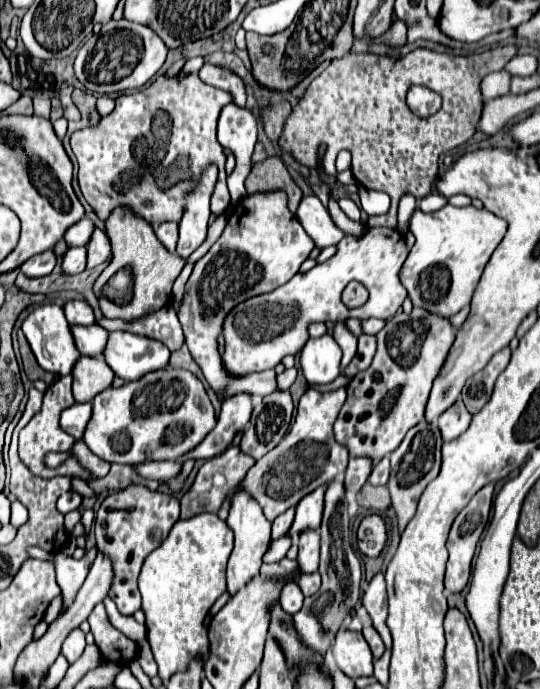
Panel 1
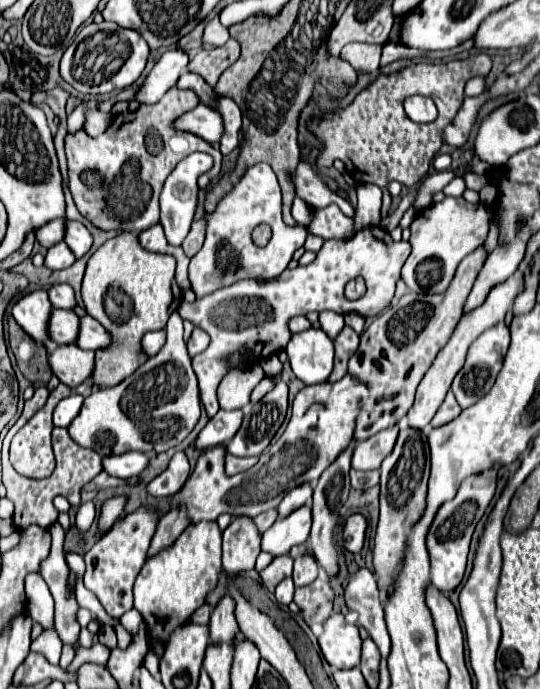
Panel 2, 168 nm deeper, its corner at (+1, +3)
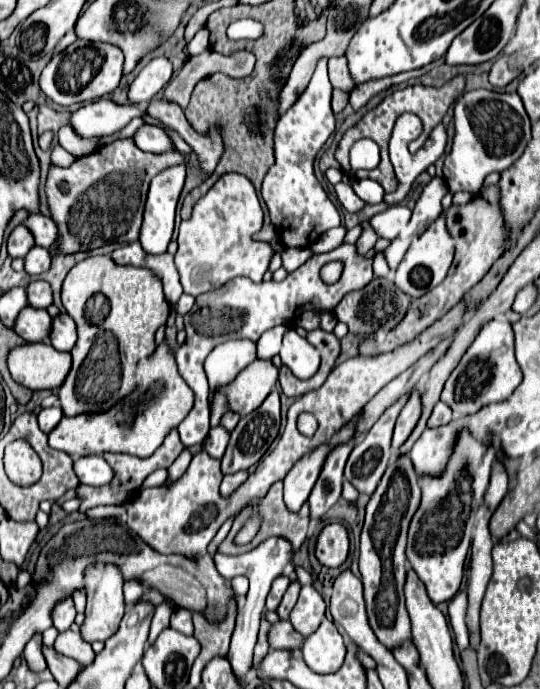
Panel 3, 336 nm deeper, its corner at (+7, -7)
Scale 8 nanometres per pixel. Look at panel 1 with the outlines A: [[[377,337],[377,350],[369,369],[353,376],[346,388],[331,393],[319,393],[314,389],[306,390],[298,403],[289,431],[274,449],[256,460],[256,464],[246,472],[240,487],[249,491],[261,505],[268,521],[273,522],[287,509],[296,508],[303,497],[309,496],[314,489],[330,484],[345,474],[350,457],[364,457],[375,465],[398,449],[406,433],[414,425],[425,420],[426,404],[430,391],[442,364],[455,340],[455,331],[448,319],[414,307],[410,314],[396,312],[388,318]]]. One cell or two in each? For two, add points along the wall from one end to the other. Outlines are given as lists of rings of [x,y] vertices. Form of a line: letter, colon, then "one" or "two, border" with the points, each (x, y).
A: two, border (346, 388), (346, 398), (332, 425), (332, 429), (334, 438), (347, 450), (350, 456)

